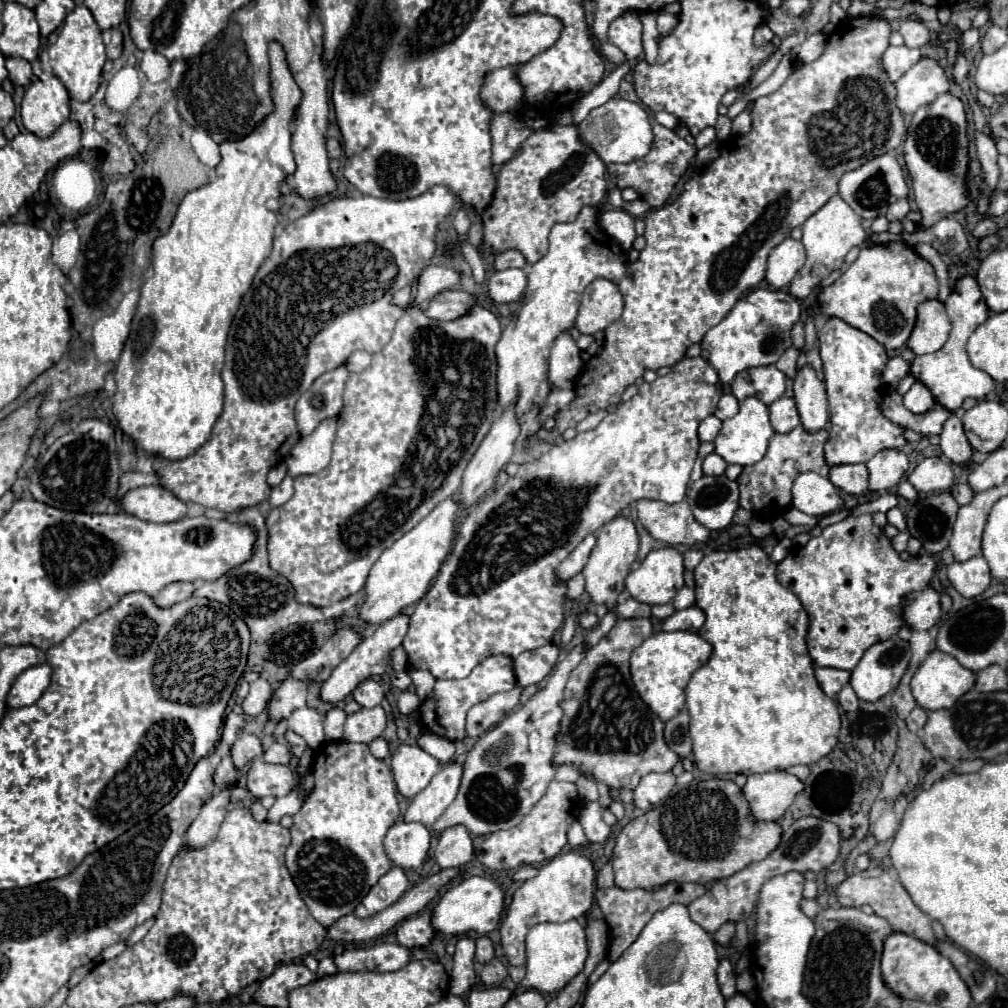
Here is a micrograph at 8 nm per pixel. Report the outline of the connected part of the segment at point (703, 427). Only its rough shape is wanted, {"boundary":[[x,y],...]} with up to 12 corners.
{"boundary":[[708,416],[698,426],[702,442],[718,436],[722,422],[716,416]]}

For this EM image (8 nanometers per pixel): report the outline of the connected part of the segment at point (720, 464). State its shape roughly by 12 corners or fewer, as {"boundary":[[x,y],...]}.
{"boundary":[[718,454],[703,460],[704,475],[722,476],[726,462]]}

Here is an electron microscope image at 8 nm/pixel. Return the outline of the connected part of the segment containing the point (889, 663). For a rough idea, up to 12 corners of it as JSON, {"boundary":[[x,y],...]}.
{"boundary":[[898,636],[868,648],[850,676],[876,702],[900,684],[912,652]]}

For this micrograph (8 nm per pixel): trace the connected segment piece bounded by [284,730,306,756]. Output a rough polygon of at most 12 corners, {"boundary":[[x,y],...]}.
{"boundary":[[288,730],[284,736],[288,740],[292,754],[302,756],[306,742],[302,736]]}

